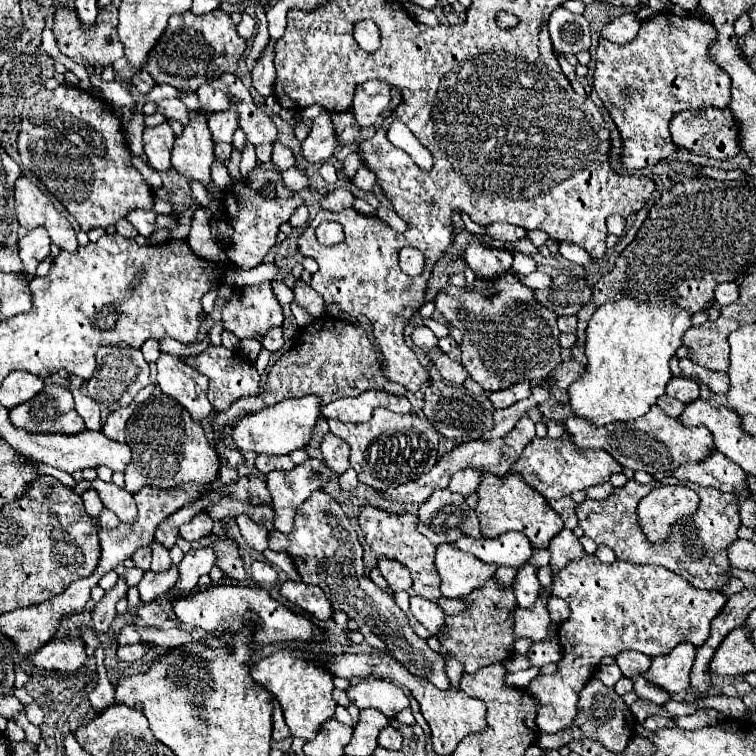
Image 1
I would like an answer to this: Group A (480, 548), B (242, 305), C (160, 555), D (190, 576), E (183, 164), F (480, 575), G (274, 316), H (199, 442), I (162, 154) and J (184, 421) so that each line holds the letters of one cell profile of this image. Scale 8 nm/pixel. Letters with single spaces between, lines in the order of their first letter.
A
B G
C
D
E
F
H J
I

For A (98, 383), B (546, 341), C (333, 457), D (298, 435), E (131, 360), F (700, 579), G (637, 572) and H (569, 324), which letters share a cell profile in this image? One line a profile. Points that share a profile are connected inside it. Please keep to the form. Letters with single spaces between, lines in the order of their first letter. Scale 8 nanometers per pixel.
A E
B
C
D
F
G
H

